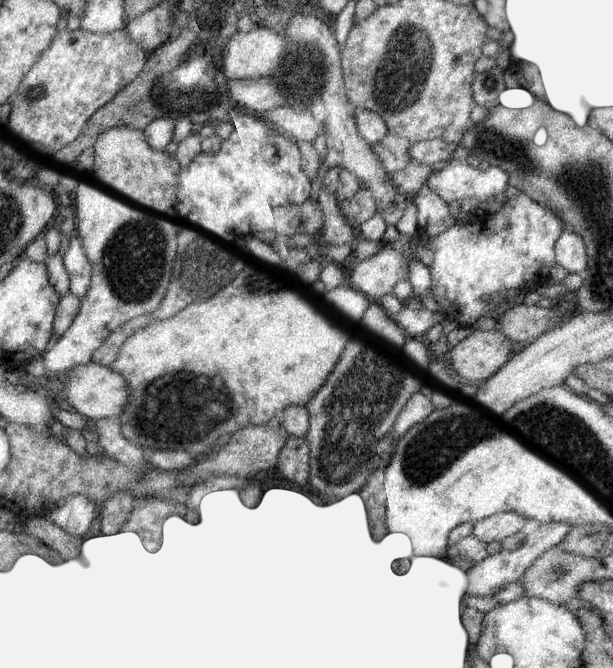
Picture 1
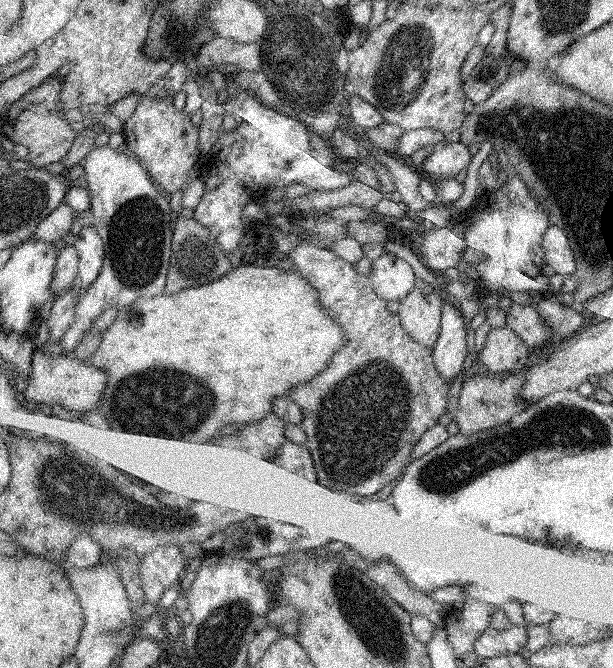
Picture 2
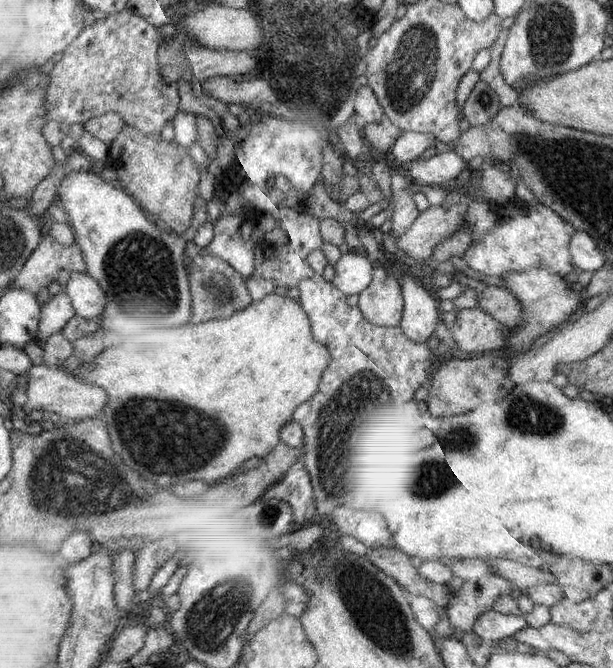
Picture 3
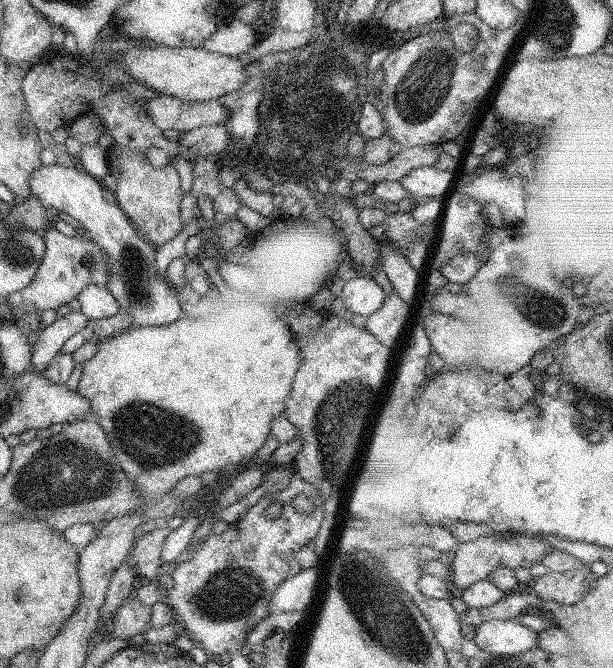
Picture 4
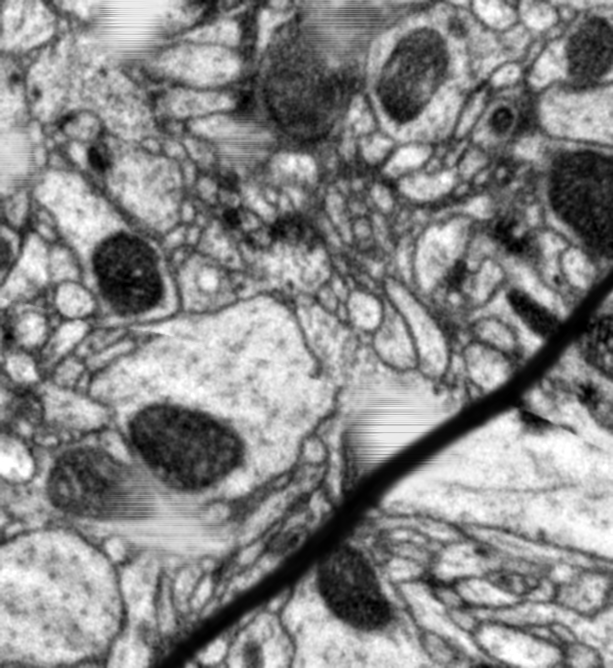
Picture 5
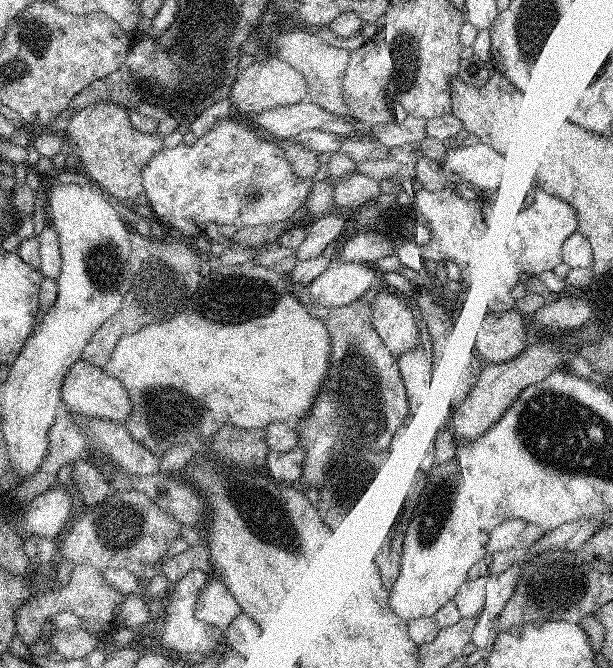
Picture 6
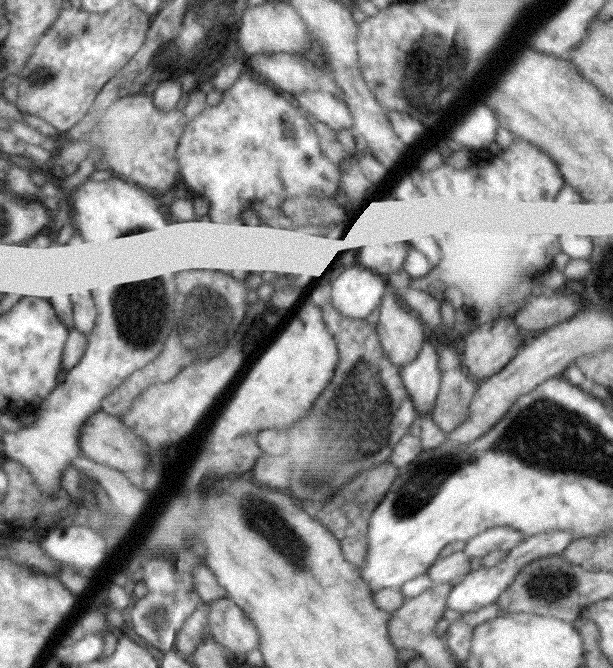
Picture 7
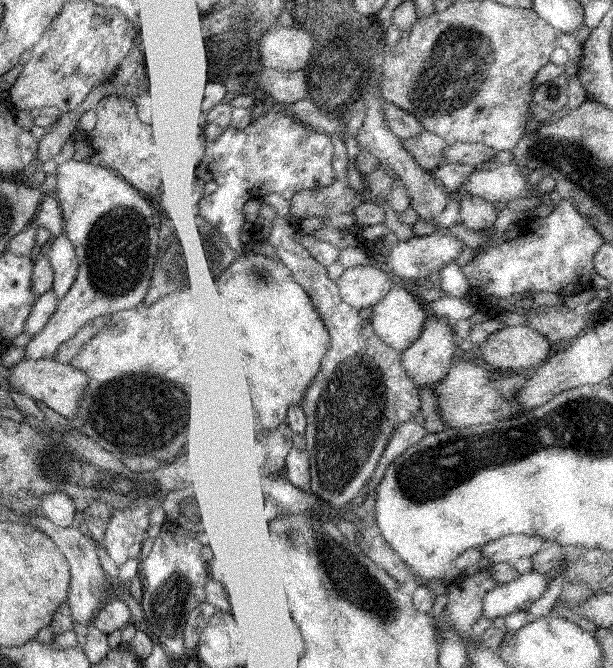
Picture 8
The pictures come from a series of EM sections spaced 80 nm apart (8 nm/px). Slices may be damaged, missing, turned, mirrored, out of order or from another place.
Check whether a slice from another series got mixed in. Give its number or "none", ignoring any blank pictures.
none

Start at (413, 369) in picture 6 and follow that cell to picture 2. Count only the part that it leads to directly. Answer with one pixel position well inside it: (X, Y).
(449, 354)

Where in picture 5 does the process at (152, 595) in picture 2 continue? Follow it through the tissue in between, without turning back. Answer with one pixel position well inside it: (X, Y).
(183, 586)

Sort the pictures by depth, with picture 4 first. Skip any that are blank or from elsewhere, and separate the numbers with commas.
4, 5, 3, 2, 8, 1, 7, 6

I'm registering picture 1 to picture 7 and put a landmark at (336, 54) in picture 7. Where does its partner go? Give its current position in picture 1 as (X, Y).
(318, 68)

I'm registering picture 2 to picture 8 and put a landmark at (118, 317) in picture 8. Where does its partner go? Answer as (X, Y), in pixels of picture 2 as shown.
(135, 310)

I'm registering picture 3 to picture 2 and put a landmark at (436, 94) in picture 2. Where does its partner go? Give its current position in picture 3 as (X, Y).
(439, 99)

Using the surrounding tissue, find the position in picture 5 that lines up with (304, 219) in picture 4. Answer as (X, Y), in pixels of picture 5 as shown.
(310, 217)

